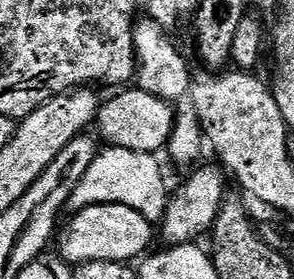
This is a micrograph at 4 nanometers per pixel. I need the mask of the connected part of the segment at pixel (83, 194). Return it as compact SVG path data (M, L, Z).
M104 147L97 152L90 171L82 175L78 187L70 195L67 208L72 211L94 207L98 204L125 204L141 213L151 223L163 222L164 212L168 209L170 189L164 182L157 158L150 153L139 153L129 149Z

